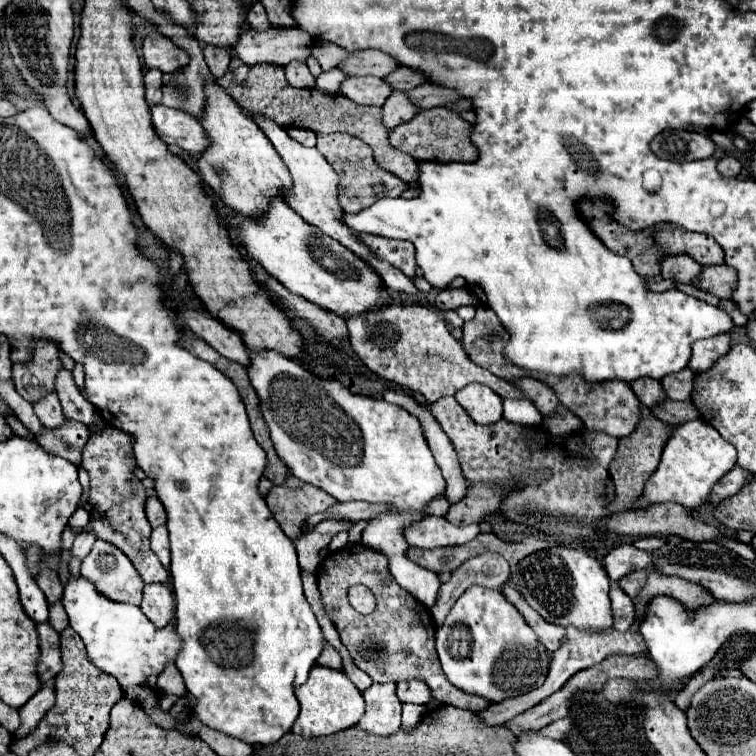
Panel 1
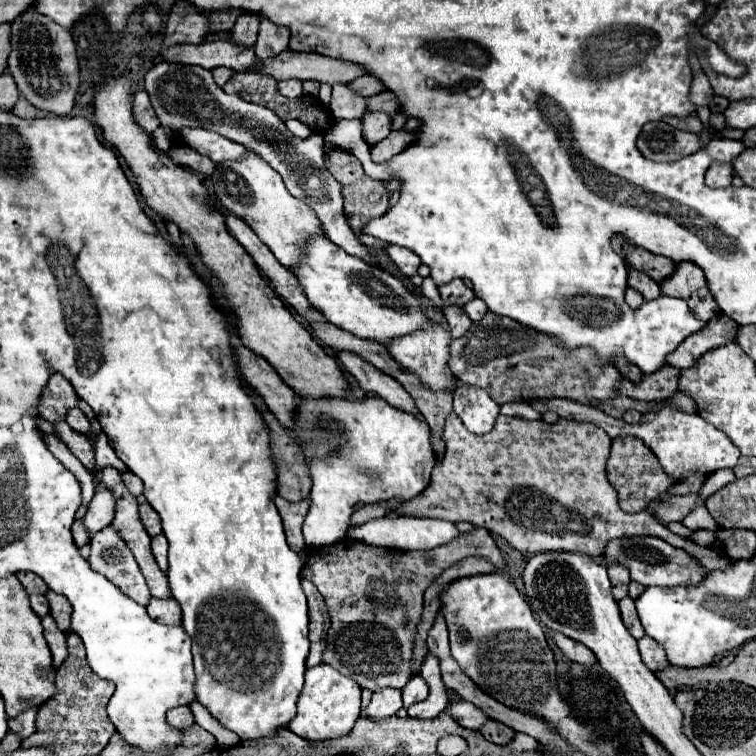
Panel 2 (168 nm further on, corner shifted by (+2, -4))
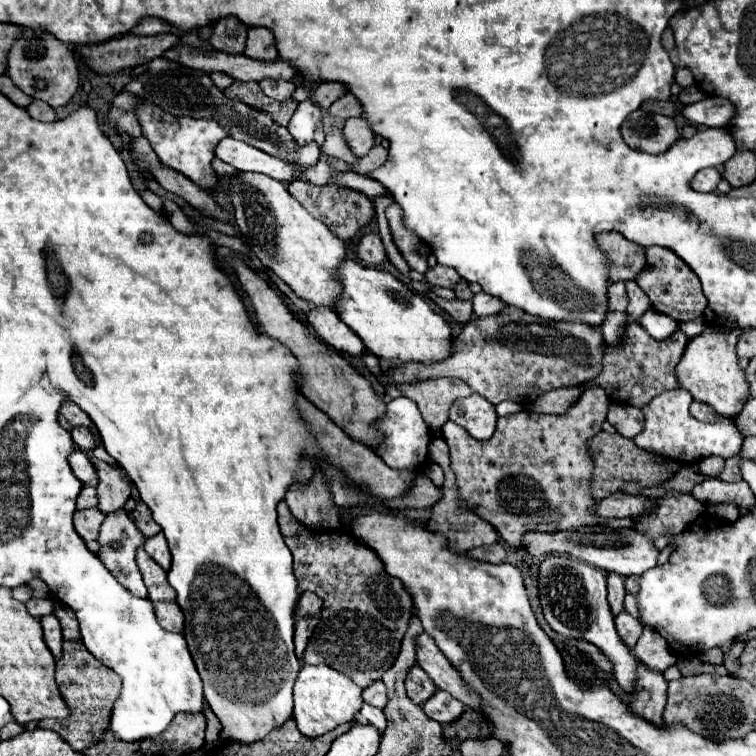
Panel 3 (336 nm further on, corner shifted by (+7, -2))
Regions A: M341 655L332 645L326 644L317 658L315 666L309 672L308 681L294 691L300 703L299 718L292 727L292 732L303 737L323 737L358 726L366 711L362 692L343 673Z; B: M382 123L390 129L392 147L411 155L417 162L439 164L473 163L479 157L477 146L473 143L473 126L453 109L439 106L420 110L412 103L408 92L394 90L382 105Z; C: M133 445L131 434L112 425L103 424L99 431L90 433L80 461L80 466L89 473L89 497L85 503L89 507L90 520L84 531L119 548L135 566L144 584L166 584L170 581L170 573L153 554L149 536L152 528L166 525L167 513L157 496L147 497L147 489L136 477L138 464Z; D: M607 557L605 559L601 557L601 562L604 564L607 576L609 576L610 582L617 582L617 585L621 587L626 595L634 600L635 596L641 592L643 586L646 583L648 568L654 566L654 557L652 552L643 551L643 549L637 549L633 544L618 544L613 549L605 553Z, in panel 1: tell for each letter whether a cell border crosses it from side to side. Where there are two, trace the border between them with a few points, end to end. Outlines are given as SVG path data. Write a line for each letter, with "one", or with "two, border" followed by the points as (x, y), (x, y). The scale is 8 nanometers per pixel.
A: two, border (316, 664), (329, 668), (342, 671)
B: two, border (420, 110), (409, 120), (390, 130)
C: two, border (148, 497), (145, 501), (144, 513), (152, 527)
D: two, border (647, 570), (639, 568), (625, 574), (618, 582)

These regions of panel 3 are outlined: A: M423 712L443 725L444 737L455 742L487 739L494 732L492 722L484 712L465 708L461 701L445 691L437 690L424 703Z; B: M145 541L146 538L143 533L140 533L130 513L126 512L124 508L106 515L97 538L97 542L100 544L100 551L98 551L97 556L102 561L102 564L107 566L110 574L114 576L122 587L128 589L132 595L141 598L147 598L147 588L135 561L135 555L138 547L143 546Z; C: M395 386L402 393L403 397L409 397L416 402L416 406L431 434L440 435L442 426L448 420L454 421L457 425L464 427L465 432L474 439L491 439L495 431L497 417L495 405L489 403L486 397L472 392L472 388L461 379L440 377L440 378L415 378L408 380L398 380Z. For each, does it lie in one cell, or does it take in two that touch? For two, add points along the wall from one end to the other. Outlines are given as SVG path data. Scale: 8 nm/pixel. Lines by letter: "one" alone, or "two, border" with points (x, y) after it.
A: two, border (465, 708), (459, 717), (451, 723), (443, 725)
B: one
C: two, border (472, 394), (458, 398), (449, 407), (449, 419)

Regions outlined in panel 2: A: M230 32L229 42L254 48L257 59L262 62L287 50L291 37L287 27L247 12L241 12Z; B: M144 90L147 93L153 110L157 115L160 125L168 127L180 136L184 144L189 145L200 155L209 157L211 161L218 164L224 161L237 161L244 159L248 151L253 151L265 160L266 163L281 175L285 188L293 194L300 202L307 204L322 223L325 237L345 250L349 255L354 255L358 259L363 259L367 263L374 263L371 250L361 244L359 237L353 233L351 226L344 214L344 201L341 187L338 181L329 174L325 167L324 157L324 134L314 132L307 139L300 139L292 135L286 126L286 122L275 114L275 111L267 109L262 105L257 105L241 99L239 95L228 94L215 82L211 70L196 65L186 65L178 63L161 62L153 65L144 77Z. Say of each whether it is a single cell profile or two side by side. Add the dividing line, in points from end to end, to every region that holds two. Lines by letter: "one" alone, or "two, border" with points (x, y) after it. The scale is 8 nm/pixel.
A: two, border (261, 17), (258, 32), (254, 47)
B: two, border (177, 133), (184, 127), (207, 128), (239, 142), (248, 150)

